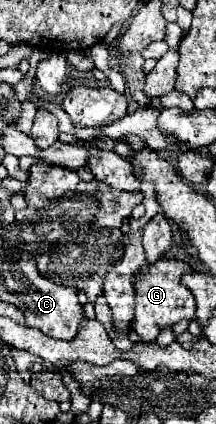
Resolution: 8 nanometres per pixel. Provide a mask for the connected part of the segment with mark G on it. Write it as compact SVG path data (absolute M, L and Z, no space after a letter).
M160 258L150 268L142 268L142 274L134 282L136 290L136 316L132 322L132 330L144 340L152 342L158 338L162 328L172 328L180 320L192 320L194 318L194 296L192 292L180 282L184 274L192 272L190 264L184 264L180 260Z

